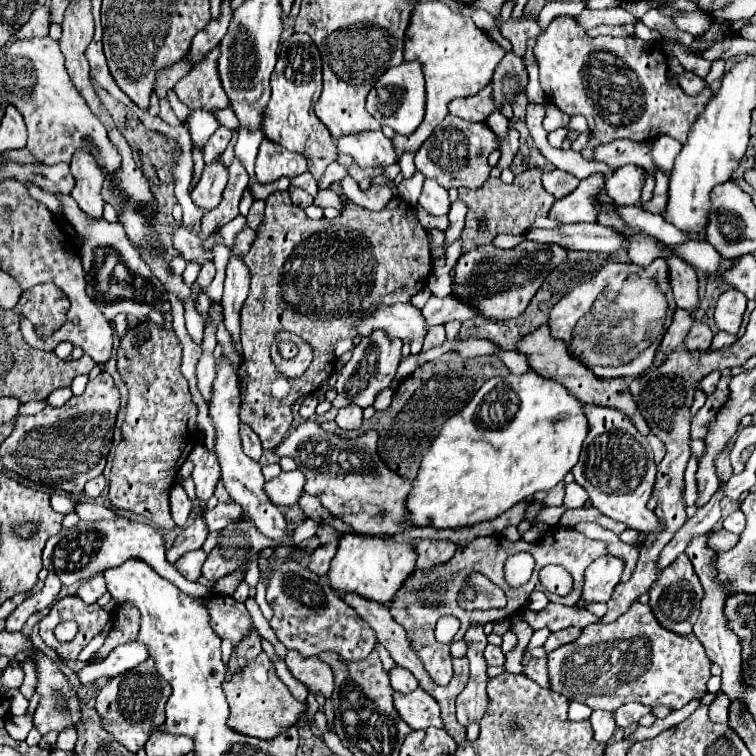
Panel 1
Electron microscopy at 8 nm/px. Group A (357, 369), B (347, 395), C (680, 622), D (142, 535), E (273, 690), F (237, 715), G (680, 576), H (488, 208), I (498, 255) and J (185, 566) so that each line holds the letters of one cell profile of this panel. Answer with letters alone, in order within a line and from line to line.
A B
C G
D
E F
H
I
J

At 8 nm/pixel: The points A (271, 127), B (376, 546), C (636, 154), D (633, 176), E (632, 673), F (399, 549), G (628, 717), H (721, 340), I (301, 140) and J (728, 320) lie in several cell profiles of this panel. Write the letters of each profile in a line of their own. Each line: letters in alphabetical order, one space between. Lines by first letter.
A I
B F
C
D
E
G
H
J

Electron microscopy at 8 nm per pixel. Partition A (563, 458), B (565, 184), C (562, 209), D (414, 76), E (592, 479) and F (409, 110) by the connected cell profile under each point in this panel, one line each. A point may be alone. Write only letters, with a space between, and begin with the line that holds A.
A
B
C
D F
E

